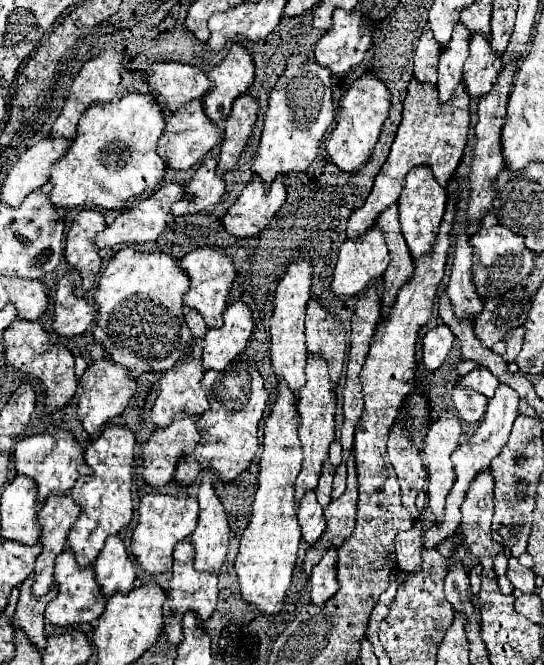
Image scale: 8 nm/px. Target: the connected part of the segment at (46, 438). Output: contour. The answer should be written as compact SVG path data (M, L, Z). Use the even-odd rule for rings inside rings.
M59 430L55 434L27 436L19 440L13 452L13 460L15 460L15 468L19 474L31 476L37 482L39 502L45 502L47 494L65 494L69 488L73 488L75 480L81 474L87 476L93 472L93 468L85 464L81 444L75 440L75 436L69 430Z

